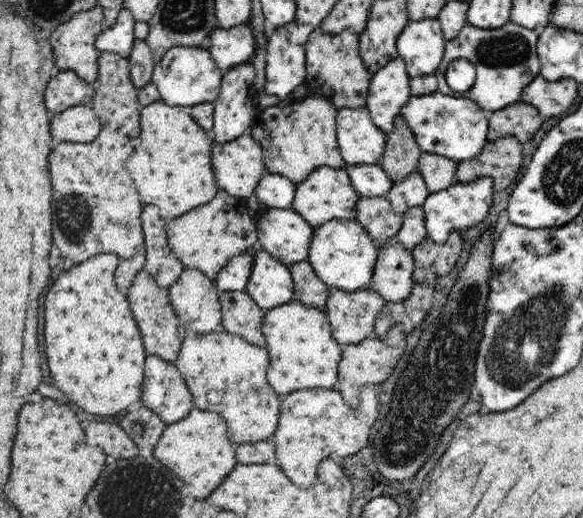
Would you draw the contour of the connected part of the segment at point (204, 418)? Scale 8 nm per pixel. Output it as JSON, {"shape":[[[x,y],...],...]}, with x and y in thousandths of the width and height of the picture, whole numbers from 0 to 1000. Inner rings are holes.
{"shape":[[[336,788],[316,811],[285,822],[283,830],[261,869],[264,882],[326,938],[333,961],[357,961],[408,896],[401,857],[388,842],[388,815],[374,797],[343,795]]]}

